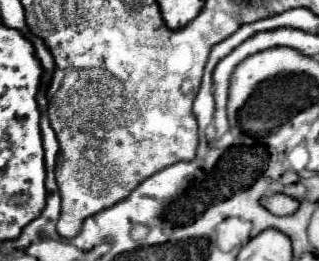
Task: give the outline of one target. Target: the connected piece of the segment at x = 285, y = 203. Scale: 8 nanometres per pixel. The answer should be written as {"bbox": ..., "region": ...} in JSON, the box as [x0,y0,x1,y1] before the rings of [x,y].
{"bbox":[261,194,299,216],"region":[[[273,194],[273,196],[263,196],[263,198],[261,198],[261,206],[267,208],[271,214],[287,216],[287,214],[295,212],[295,208],[297,208],[299,204],[297,204],[297,200],[285,196],[285,194]]]}

